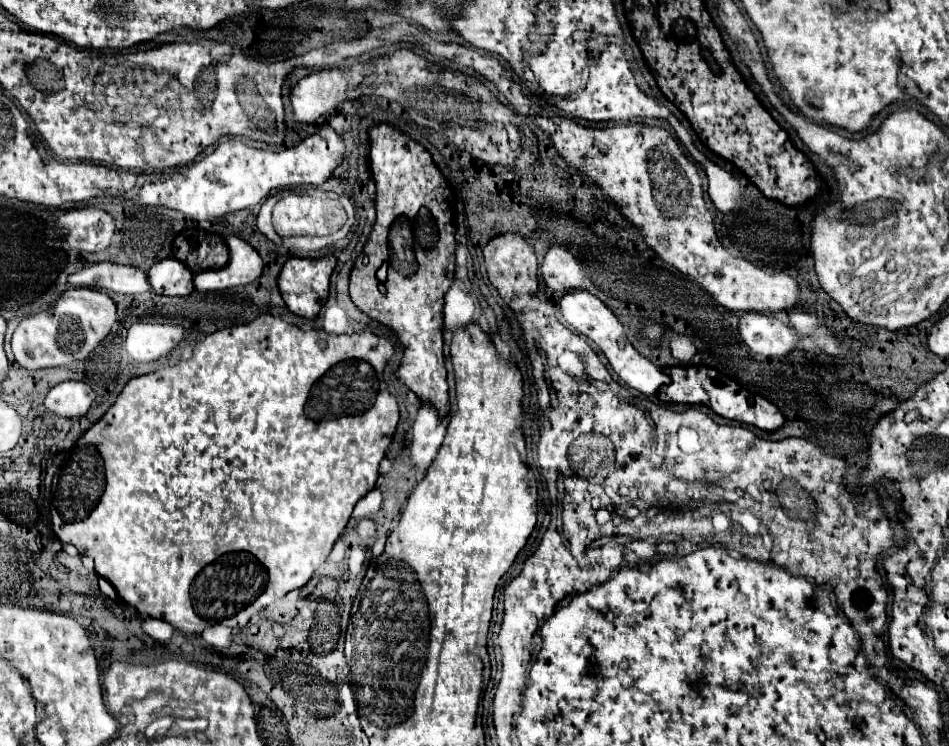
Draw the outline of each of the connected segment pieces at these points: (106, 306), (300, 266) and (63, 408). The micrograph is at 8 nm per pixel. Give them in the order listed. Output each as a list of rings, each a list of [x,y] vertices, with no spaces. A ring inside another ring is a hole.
[[[68,289],[62,297],[46,311],[24,317],[12,335],[12,353],[16,363],[24,369],[44,369],[70,365],[84,359],[108,333],[116,321],[114,301],[94,289]]]
[[[326,255],[320,259],[300,259],[300,257],[290,257],[278,277],[278,289],[282,293],[284,303],[288,305],[288,309],[296,315],[314,319],[322,307],[322,303],[326,303],[328,299],[328,283],[330,283],[330,275],[332,269],[336,265],[336,257],[334,255]]]
[[[64,381],[52,387],[44,399],[44,407],[60,417],[84,417],[94,401],[94,391],[82,381]]]

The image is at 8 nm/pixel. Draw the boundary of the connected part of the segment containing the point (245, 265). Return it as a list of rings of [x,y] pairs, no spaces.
[[[224,235],[224,241],[230,251],[228,265],[194,275],[194,287],[198,293],[248,285],[260,277],[264,265],[258,251],[236,235]]]

